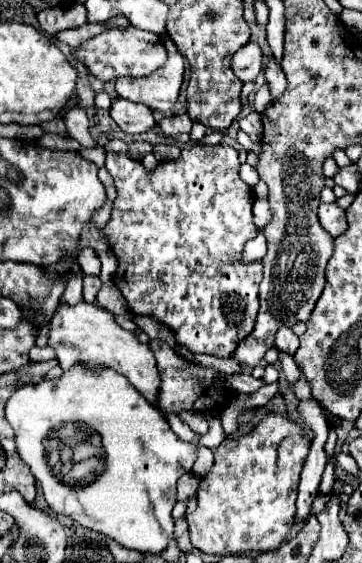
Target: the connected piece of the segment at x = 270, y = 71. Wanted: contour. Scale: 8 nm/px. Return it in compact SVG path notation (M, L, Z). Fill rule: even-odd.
M270 55L270 57L266 59L264 75L266 75L266 81L268 81L268 85L270 85L272 97L284 93L284 89L286 89L286 77L284 77L284 73L282 73L282 69L280 69L280 61L278 61L274 55Z

